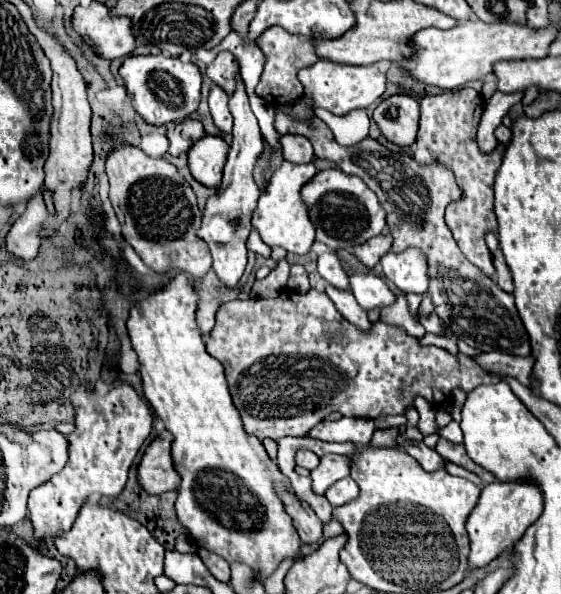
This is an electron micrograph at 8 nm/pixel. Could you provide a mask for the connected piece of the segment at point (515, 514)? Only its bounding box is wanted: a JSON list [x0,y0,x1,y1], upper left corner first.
[466,481,542,569]

